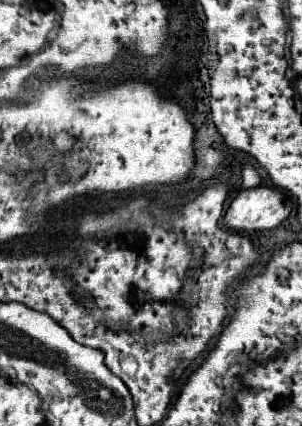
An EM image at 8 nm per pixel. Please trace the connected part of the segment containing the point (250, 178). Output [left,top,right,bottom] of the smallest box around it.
[241,162,261,190]

